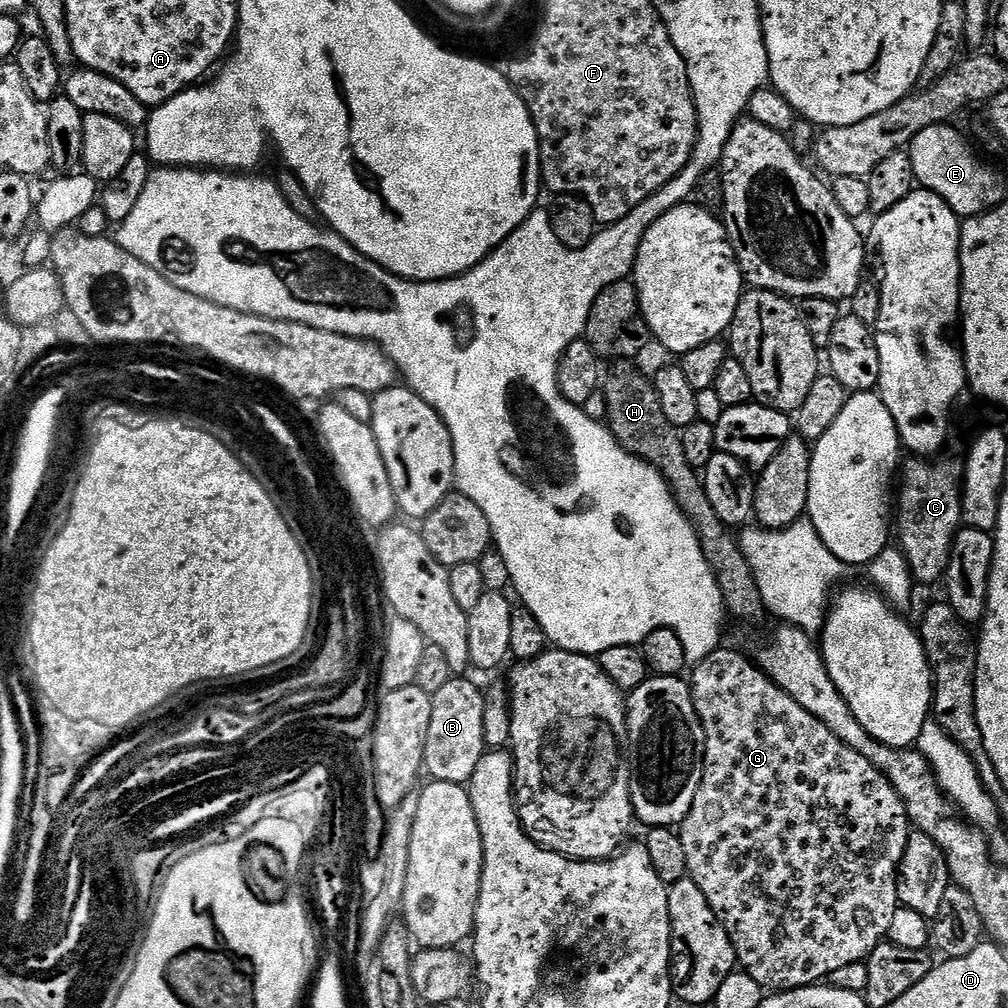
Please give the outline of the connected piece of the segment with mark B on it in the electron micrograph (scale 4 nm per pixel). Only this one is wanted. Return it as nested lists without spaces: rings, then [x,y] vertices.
[[[453,678],[432,696],[430,706],[430,726],[426,729],[426,750],[424,751],[424,772],[432,775],[437,785],[464,786],[470,778],[474,778],[474,769],[482,762],[485,754],[486,734],[482,734],[482,706],[484,694],[481,685],[476,685],[468,678]]]

